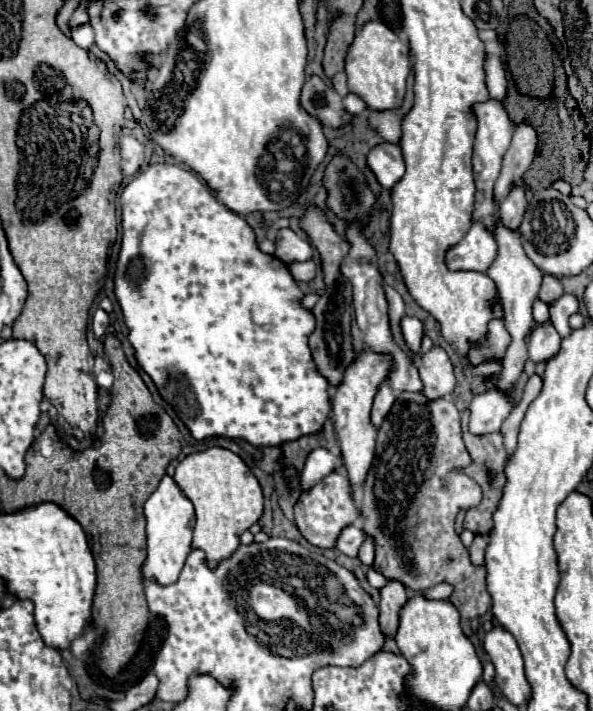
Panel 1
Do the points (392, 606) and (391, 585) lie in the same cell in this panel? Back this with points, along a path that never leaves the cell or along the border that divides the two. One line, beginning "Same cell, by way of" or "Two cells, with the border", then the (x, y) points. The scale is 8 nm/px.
Same cell, by way of (394, 601)

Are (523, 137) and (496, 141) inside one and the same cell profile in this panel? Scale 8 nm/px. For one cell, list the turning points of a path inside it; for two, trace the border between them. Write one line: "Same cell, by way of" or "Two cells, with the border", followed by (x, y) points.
Two cells, with the border (498, 206), (494, 186), (500, 175), (505, 153), (510, 147), (515, 123)

